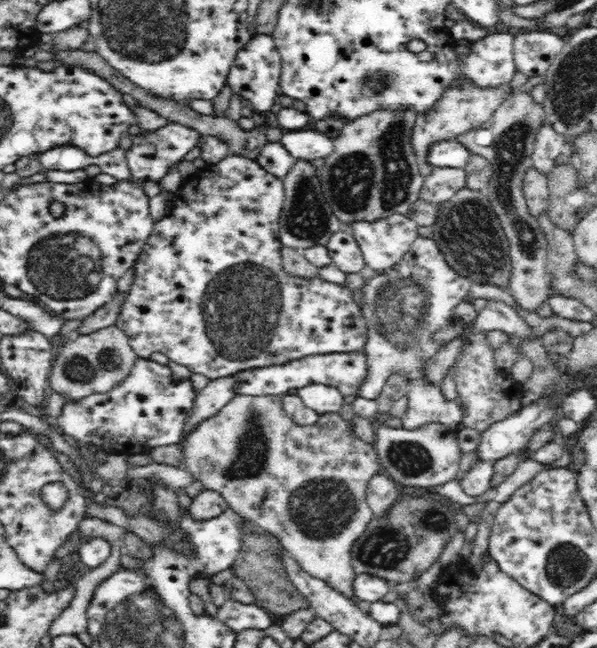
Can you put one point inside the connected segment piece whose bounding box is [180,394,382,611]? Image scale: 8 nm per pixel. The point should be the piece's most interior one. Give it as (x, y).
(307, 484)

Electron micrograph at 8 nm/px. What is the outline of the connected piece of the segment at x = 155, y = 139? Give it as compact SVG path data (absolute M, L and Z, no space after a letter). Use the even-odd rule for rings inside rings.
M168 122L167 125L153 131L143 132L140 137L133 138L132 147L125 152L129 171L135 180L143 183L159 183L172 166L188 155L203 137L197 130L182 126L178 123ZM151 133L151 134L147 134Z

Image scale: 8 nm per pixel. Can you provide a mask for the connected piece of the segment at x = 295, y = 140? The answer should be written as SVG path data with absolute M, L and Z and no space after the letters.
M314 129L288 130L280 142L294 160L324 159L335 150L335 140Z

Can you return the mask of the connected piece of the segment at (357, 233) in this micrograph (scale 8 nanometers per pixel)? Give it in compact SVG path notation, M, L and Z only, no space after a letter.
M393 214L372 222L356 221L346 226L359 244L365 264L378 273L400 262L407 255L414 240L419 237L417 221L413 221L405 214Z

